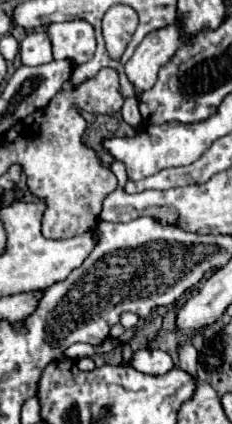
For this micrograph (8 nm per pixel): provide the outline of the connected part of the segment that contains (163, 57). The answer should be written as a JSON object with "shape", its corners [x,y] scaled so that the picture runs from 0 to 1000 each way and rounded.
{"shape":[[[737,57],[720,61],[720,71],[677,71],[668,80],[634,80],[634,90],[591,108],[582,127],[565,132],[565,142],[539,151],[539,175],[556,184],[556,193],[573,198],[591,226],[608,226],[616,217],[651,212],[677,193],[677,175],[685,175],[685,160],[703,160],[711,151],[728,151],[728,142],[746,137],[746,127],[763,123],[763,113],[780,108],[780,80],[772,80],[772,66],[763,57]]]}

